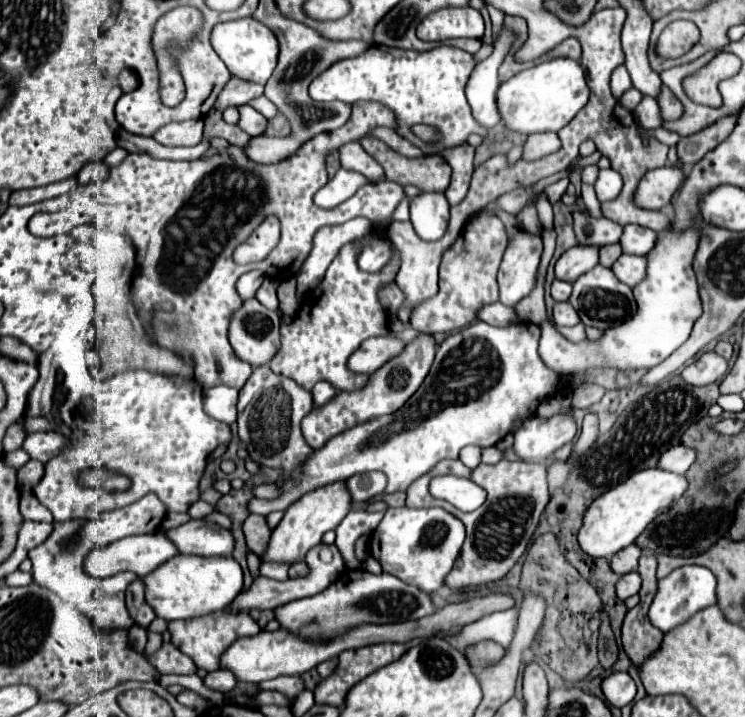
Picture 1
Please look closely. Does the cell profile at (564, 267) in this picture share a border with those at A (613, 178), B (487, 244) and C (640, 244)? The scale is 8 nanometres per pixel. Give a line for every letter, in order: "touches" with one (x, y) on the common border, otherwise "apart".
A: apart
B: apart
C: apart

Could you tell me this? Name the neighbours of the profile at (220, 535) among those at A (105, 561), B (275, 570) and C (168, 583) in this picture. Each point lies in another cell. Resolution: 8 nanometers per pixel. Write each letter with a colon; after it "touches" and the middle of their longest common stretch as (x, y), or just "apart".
A: touches (173, 542)
B: apart
C: touches (205, 556)

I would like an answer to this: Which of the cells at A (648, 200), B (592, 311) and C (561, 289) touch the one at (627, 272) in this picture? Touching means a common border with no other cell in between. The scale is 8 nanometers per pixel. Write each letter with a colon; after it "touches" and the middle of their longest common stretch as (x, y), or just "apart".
A: apart
B: touches (620, 279)
C: apart

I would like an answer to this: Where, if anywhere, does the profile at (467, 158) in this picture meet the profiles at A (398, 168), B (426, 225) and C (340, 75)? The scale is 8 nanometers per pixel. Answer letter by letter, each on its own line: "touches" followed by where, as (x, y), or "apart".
A: touches (451, 171)
B: touches (446, 199)
C: touches (453, 147)

